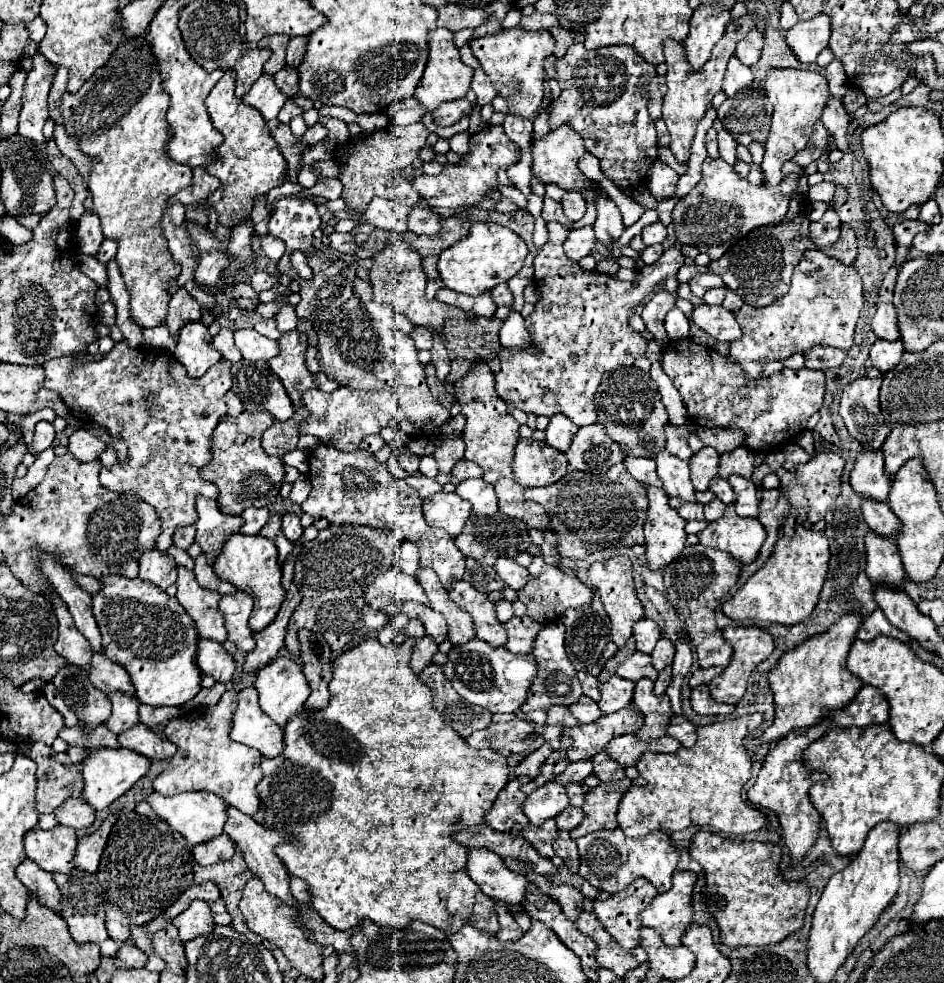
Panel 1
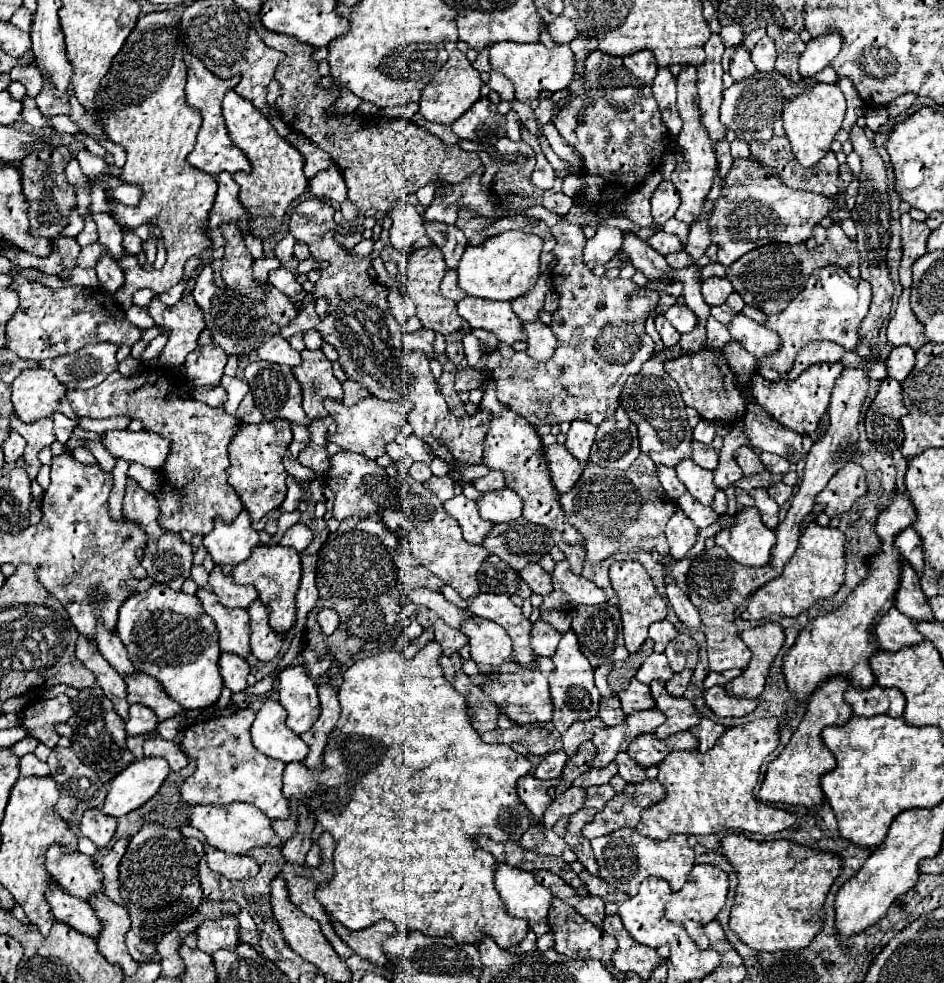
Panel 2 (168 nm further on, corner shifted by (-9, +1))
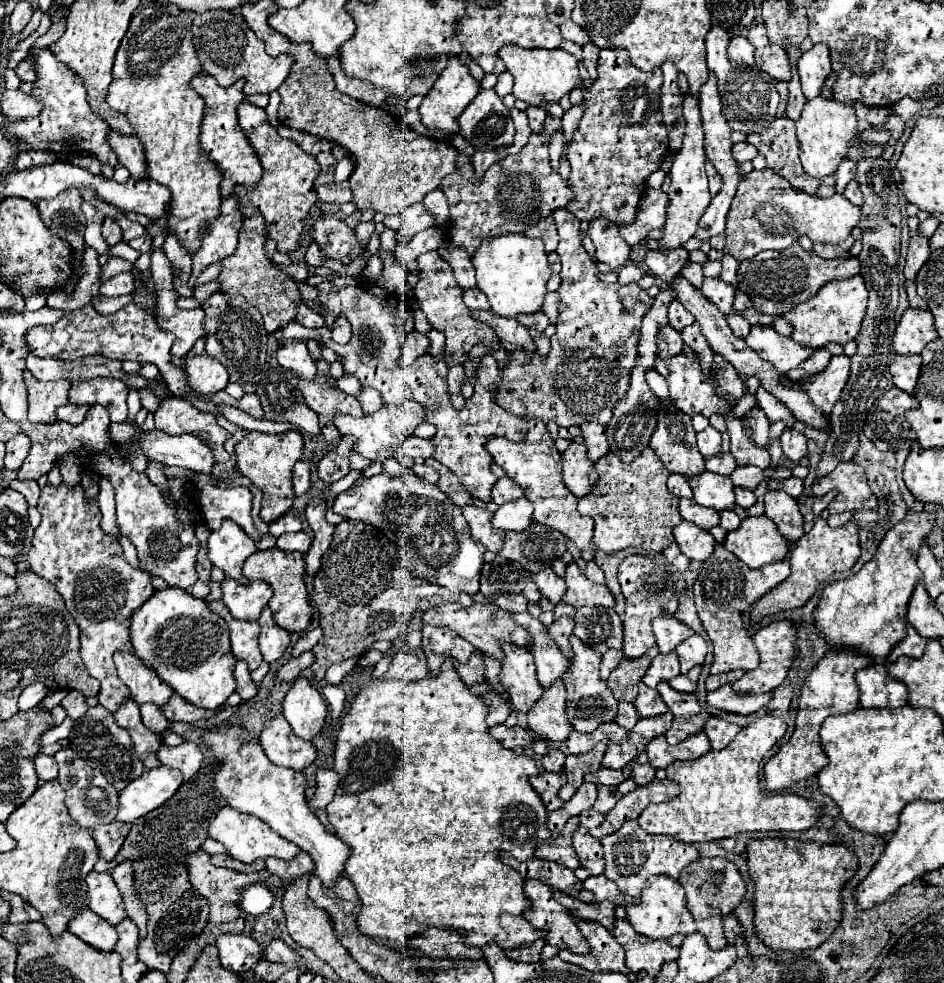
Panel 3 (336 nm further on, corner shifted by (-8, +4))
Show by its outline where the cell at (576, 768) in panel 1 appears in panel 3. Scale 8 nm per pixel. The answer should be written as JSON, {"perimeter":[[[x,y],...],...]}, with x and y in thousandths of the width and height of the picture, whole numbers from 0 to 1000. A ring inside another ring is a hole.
{"perimeter":[[[635,781],[632,785],[626,785],[620,789],[620,796],[628,796],[628,798],[643,798],[643,800],[654,800],[660,793],[664,793],[668,787],[668,781],[656,781],[656,783],[647,783],[647,781]]]}

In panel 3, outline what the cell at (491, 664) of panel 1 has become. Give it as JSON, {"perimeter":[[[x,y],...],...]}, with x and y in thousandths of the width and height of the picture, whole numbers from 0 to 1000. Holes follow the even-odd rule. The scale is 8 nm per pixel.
{"perimeter":[[[590,690],[582,700],[577,700],[573,710],[558,724],[558,739],[573,751],[590,755],[601,753],[607,739],[603,739],[599,726],[599,698],[594,690]]]}

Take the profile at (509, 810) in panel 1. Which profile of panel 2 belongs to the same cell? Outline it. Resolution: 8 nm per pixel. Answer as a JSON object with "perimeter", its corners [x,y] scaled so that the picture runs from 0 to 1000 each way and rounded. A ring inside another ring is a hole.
{"perimeter":[[[557,788],[549,795],[549,809],[557,817],[557,821],[561,823],[561,831],[566,837],[574,835],[576,825],[585,815],[585,811],[581,809],[581,803],[589,801],[591,797],[593,797],[591,792],[574,795],[574,792],[568,792],[566,788]]]}

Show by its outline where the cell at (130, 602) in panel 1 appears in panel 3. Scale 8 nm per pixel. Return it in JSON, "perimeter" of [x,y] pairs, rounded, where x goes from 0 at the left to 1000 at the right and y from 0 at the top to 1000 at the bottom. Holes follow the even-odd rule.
{"perimeter":[[[175,598],[139,625],[137,641],[143,667],[204,718],[228,722],[249,702],[243,641],[236,629],[221,623],[217,610],[192,598]]]}

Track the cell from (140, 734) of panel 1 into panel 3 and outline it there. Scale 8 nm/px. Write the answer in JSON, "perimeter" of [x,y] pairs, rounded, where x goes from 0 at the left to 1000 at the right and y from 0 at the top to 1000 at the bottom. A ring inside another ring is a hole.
{"perimeter":[[[194,755],[190,759],[171,757],[166,763],[166,771],[171,777],[192,783],[196,793],[202,793],[215,777],[215,767],[207,755]]]}

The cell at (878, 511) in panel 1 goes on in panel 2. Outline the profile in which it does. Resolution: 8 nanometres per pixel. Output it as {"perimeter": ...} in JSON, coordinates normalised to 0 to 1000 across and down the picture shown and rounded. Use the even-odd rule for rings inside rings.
{"perimeter":[[[962,536],[958,538],[951,546],[949,546],[949,556],[956,561],[958,569],[966,575],[966,579],[977,585],[977,579],[979,579],[979,565],[977,565],[977,550],[975,550],[975,544]]]}

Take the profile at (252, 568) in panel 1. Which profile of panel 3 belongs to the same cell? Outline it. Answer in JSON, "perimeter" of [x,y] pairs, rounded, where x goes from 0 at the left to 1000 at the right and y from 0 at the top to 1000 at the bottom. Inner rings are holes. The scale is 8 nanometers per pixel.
{"perimeter":[[[296,557],[274,560],[260,570],[257,586],[274,588],[289,598],[289,608],[285,610],[285,619],[289,621],[289,631],[293,637],[298,637],[304,643],[321,643],[327,637],[332,619],[327,616],[325,600],[323,600],[323,592],[321,592],[323,570],[321,570],[319,562],[300,562]]]}

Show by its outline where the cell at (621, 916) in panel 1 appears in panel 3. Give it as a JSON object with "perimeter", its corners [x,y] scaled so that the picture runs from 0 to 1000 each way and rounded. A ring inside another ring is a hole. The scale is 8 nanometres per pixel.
{"perimeter":[[[688,891],[679,905],[677,918],[662,922],[662,928],[664,928],[666,940],[673,944],[673,948],[677,948],[685,954],[692,954],[692,956],[704,956],[713,950],[732,950],[738,946],[736,936],[726,922],[726,905],[719,897],[713,897],[713,893]]]}

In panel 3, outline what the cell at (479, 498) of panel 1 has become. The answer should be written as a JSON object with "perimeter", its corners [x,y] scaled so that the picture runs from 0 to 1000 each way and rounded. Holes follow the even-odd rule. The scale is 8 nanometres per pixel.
{"perimeter":[[[558,507],[541,509],[529,515],[529,519],[522,523],[520,535],[531,539],[552,541],[563,533],[563,523],[565,523],[565,513]]]}

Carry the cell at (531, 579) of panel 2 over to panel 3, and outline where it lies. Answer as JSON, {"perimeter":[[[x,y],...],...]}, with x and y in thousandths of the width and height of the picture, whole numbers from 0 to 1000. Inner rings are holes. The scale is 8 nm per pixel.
{"perimeter":[[[584,578],[563,584],[563,590],[569,594],[571,602],[577,608],[582,608],[586,614],[590,614],[594,610],[594,604],[599,604],[599,590],[592,588]]]}

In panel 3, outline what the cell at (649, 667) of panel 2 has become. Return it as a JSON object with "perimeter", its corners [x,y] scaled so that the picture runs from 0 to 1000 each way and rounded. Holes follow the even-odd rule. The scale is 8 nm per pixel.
{"perimeter":[[[711,663],[711,665],[696,665],[688,678],[688,682],[683,684],[681,688],[681,694],[688,698],[688,700],[694,700],[698,694],[707,694],[711,690],[715,690],[719,686],[719,671],[717,671],[717,665]]]}

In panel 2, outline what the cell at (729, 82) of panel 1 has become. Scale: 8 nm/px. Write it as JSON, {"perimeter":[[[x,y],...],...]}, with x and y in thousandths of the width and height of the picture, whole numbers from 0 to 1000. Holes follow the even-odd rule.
{"perimeter":[[[786,46],[778,52],[775,62],[773,62],[773,76],[778,78],[778,82],[786,82],[790,78],[797,78],[801,74],[799,64],[794,62],[794,52],[788,50]]]}

